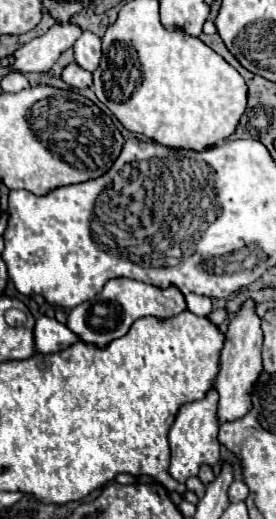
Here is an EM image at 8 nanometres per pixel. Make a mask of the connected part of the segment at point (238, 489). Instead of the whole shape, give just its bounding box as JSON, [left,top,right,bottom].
[229,481,249,503]

